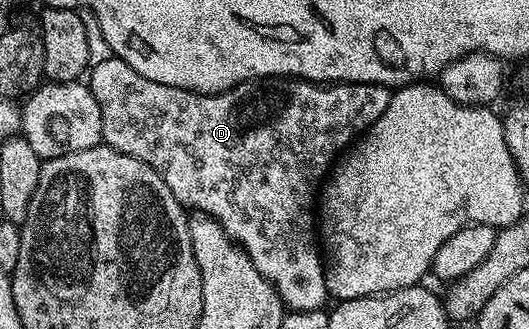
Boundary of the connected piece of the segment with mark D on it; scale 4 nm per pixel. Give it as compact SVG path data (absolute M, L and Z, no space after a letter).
M114 57L95 63L90 68L89 86L101 109L103 143L106 146L117 149L129 157L137 157L137 161L145 161L145 165L153 168L165 181L165 185L169 185L173 197L177 197L177 201L183 204L184 208L216 219L221 229L225 229L227 236L247 252L249 261L253 261L253 265L257 265L262 275L275 286L275 292L281 297L283 306L288 312L324 310L323 302L328 302L329 296L325 285L321 247L317 242L317 200L320 198L325 176L330 172L337 156L346 152L352 146L353 141L366 133L377 121L377 117L381 117L381 113L385 113L385 105L389 105L393 94L392 88L376 83L328 83L324 85L311 83L308 79L272 77L257 79L249 83L237 83L232 90L222 91L219 95L200 95L198 91L186 91L173 85L157 85L157 81L149 81L149 77L141 77L137 69L133 69L125 61Z

